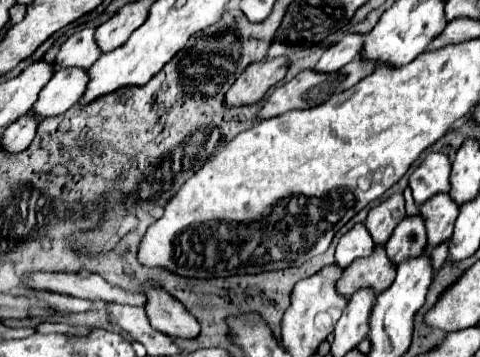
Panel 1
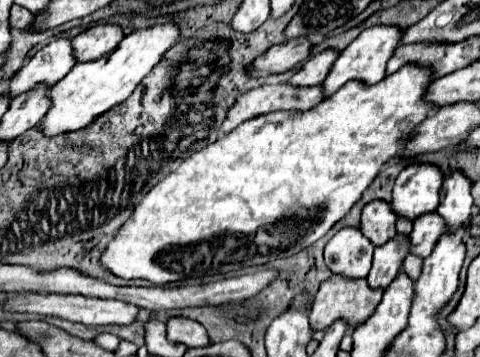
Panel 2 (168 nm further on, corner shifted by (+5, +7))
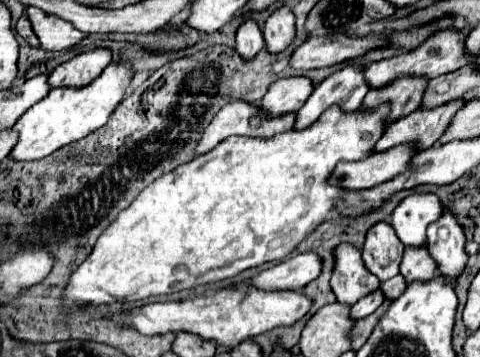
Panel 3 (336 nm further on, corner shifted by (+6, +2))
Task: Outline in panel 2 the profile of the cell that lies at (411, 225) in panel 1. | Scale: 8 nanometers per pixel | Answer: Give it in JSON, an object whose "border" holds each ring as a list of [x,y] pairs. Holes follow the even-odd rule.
{"border":[[[395,236],[387,244],[375,248],[373,266],[367,276],[367,284],[371,284],[373,290],[377,290],[377,288],[385,290],[393,282],[393,278],[397,276],[407,252],[409,252],[409,238],[407,236]]]}

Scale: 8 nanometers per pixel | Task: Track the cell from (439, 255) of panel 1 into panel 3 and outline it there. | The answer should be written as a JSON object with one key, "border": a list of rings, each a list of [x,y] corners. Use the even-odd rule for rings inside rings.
{"border":[[[398,273],[396,277],[392,277],[392,279],[384,281],[384,283],[380,283],[380,289],[384,291],[384,295],[386,295],[388,299],[398,299],[398,297],[404,293],[404,289],[406,289],[404,275],[400,277],[400,273]]]}

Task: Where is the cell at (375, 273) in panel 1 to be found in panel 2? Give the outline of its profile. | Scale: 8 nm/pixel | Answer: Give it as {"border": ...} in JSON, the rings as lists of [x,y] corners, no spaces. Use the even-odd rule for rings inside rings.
{"border":[[[331,276],[325,280],[319,288],[319,292],[313,298],[313,306],[309,312],[309,322],[313,330],[327,330],[335,320],[343,320],[355,328],[357,324],[363,324],[377,308],[381,302],[383,292],[381,290],[371,290],[367,280],[343,280],[343,276]]]}

